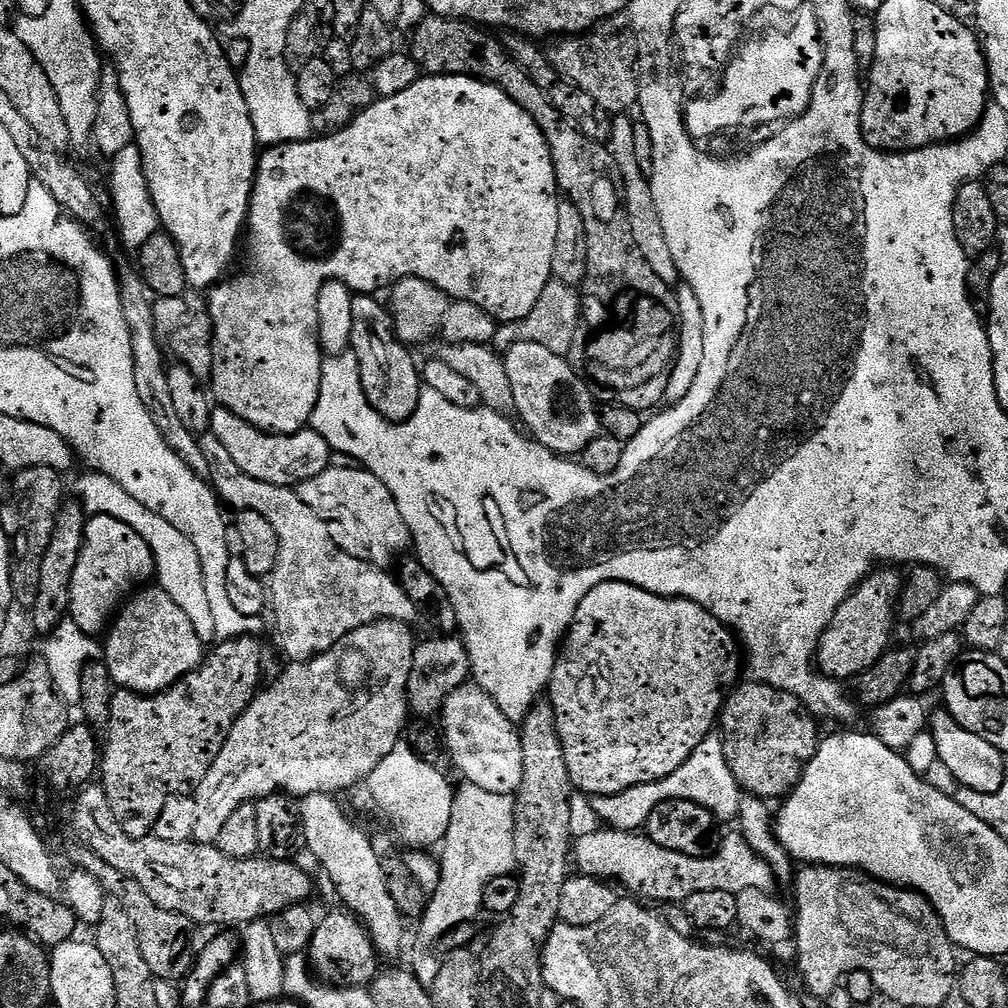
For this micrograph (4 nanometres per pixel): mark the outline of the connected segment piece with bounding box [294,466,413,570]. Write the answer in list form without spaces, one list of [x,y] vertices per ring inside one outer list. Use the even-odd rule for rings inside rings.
[[[330,466],[324,471],[322,474],[318,474],[315,478],[310,478],[306,482],[302,482],[301,484],[295,485],[295,492],[298,494],[298,498],[302,498],[302,502],[306,502],[306,506],[310,506],[310,510],[314,510],[320,517],[324,520],[331,522],[333,525],[341,524],[344,528],[349,528],[350,531],[356,535],[356,540],[360,543],[359,551],[362,553],[363,559],[367,560],[369,564],[373,564],[376,568],[383,568],[385,570],[391,569],[392,567],[405,555],[404,552],[413,547],[412,543],[412,535],[410,534],[410,530],[406,526],[406,518],[402,518],[402,510],[398,510],[398,502],[394,502],[394,494],[390,494],[390,490],[386,490],[386,486],[384,485],[378,477],[373,474],[373,472],[369,472],[366,468],[361,468],[359,466],[348,466],[352,468],[336,468],[337,466]]]

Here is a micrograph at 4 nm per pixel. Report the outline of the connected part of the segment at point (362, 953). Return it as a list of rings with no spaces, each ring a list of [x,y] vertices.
[[[347,910],[320,916],[310,945],[310,962],[319,979],[342,988],[362,988],[371,985],[381,971],[381,957],[372,944],[367,928],[359,916]]]

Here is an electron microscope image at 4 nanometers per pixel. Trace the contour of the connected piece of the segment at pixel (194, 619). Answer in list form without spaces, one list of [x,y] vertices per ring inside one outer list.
[[[91,470],[85,471],[85,473],[85,476],[77,478],[76,492],[74,492],[75,499],[84,505],[85,512],[92,516],[118,518],[122,522],[126,522],[126,526],[130,526],[130,530],[142,534],[142,538],[150,546],[156,559],[155,579],[158,581],[159,587],[163,588],[166,594],[170,594],[170,598],[174,598],[174,602],[178,602],[182,614],[186,614],[186,618],[190,618],[191,624],[194,625],[194,634],[198,634],[200,640],[215,641],[214,618],[210,615],[210,605],[206,599],[206,586],[202,583],[202,561],[198,559],[198,550],[194,550],[194,542],[190,542],[190,538],[186,538],[186,534],[182,534],[182,530],[174,530],[174,526],[170,526],[170,522],[166,522],[166,518],[154,514],[154,510],[146,510],[146,506],[142,506],[142,502],[130,498],[130,494],[126,494],[126,490],[122,490],[122,486],[118,486],[118,482],[114,482],[114,478]]]

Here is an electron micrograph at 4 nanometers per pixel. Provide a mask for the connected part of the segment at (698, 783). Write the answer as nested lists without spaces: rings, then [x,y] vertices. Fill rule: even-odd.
[[[713,732],[704,739],[690,758],[674,772],[658,782],[646,783],[642,786],[631,787],[622,794],[593,797],[592,804],[601,823],[620,832],[633,832],[643,829],[649,820],[654,807],[662,802],[686,800],[706,806],[715,814],[717,821],[732,821],[739,817],[740,804],[743,797],[740,783],[734,778],[729,763],[725,758],[724,741],[719,733]]]

